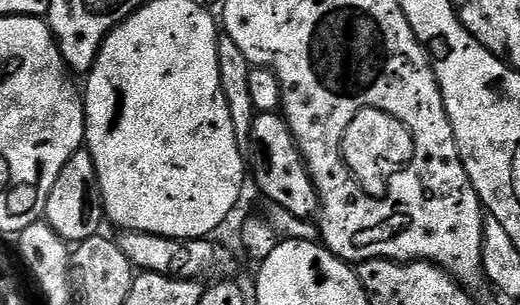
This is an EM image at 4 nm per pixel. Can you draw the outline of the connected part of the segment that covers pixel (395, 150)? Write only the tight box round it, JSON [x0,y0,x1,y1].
[341,109,414,198]

